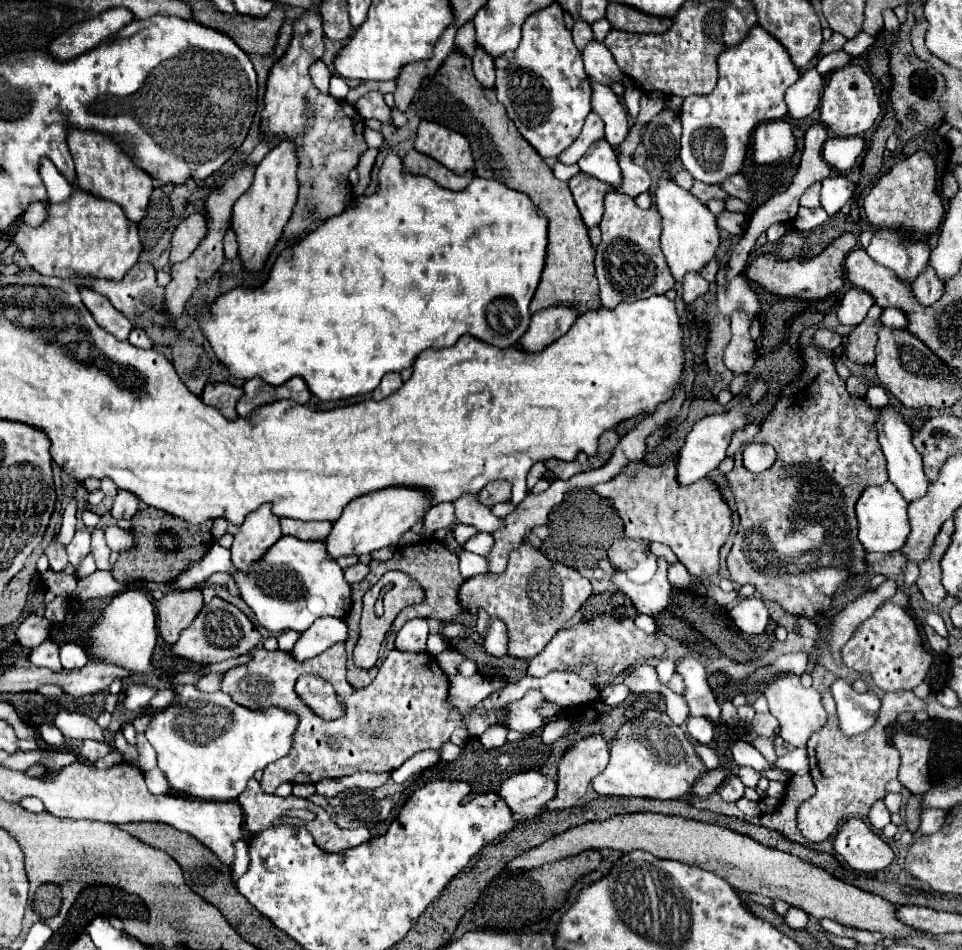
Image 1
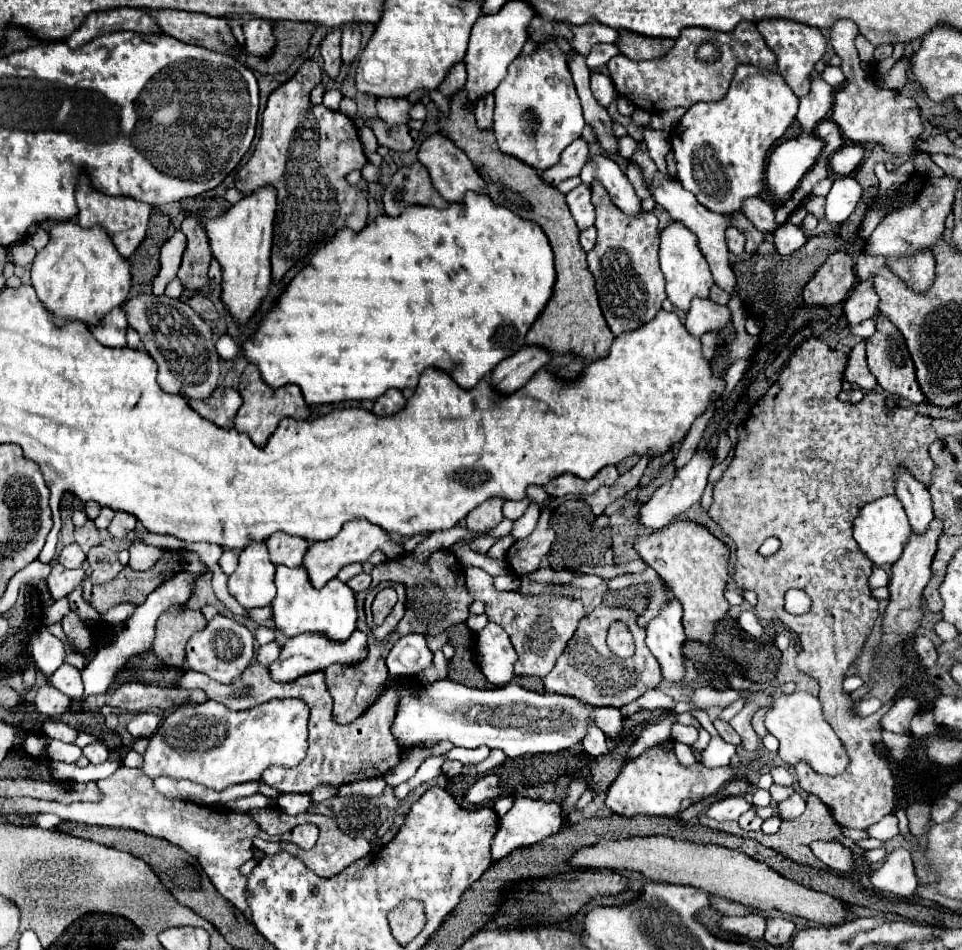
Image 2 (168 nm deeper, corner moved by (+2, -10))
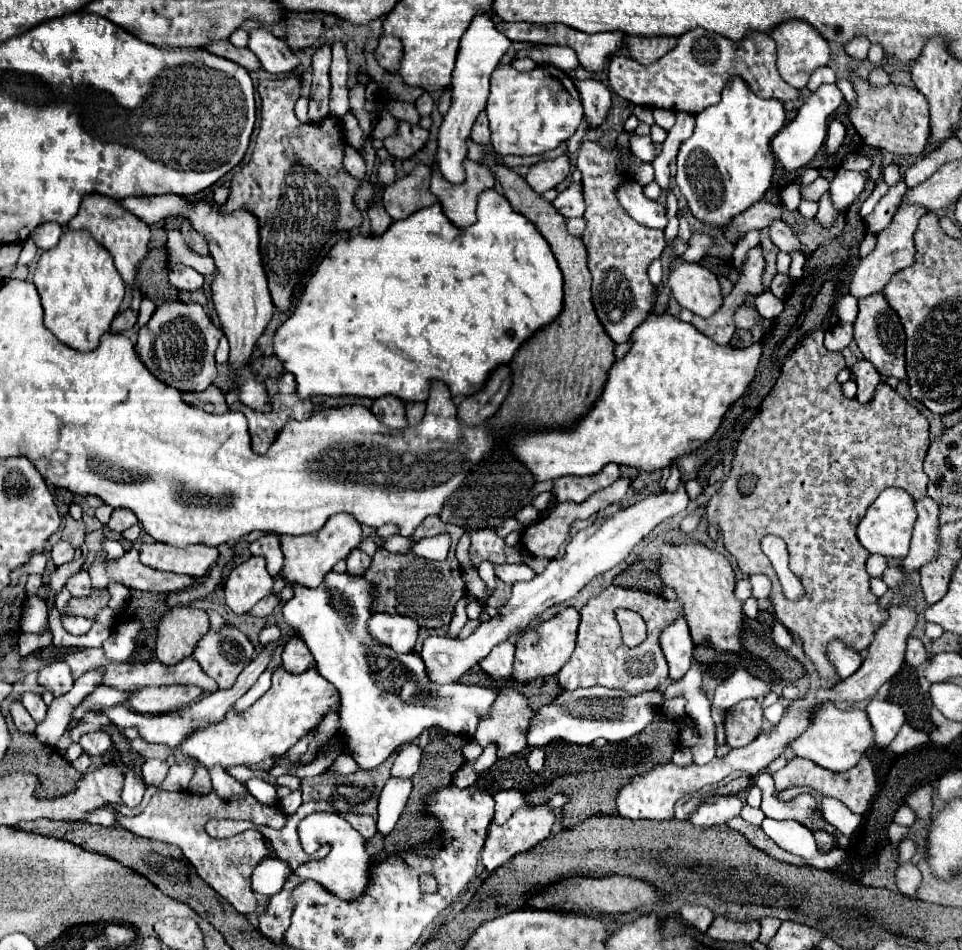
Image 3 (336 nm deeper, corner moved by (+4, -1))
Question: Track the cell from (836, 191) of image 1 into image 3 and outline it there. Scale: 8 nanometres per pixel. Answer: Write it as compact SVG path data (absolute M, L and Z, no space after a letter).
M840 168L830 182L830 196L836 210L846 212L864 190L864 184L866 184L866 178L860 172Z

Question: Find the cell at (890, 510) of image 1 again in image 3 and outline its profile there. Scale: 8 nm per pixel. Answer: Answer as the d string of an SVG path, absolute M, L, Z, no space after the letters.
M886 488L880 492L880 496L872 502L872 506L866 510L864 518L860 520L858 538L870 554L880 554L886 558L902 560L910 548L914 520L916 520L914 498L908 492L904 492L902 488Z

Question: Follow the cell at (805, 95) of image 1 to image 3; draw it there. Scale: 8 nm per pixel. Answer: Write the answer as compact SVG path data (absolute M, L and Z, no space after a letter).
M822 84L818 90L810 92L810 96L800 106L796 118L786 128L782 128L778 136L772 140L772 152L786 172L796 172L798 168L806 166L816 156L816 152L822 148L824 138L826 138L826 118L842 102L844 102L844 96L836 84Z

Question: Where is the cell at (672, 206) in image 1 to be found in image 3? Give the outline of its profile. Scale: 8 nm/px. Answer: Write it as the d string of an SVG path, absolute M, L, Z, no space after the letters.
M670 254L668 264L668 286L676 302L698 316L712 316L722 304L716 276L708 268L686 262L676 254Z

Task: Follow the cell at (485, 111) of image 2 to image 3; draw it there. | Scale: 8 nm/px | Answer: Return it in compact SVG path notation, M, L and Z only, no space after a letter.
M480 112L472 126L472 140L478 144L488 144L490 142L490 130L488 130L488 116L486 112Z

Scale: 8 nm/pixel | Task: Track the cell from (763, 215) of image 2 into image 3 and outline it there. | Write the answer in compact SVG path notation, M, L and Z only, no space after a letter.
M772 220L770 228L770 240L784 252L792 252L792 250L802 250L802 244L796 240L796 236L792 234L790 226L782 220Z

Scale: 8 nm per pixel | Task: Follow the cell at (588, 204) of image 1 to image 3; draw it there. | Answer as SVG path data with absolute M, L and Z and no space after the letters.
M572 182L566 190L562 190L558 194L558 198L552 204L566 218L580 218L580 216L584 216L586 206L584 206L584 196L582 196L582 184L580 182Z

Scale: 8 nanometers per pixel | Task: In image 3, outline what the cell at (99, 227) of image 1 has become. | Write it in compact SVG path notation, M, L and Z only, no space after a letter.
M64 230L60 242L42 252L34 270L34 284L42 298L46 328L76 350L92 350L98 346L100 336L108 332L126 292L112 254L108 254L88 230Z

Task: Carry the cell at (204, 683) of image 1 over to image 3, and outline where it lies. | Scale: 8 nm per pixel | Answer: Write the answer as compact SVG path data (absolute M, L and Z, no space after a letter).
M144 686L128 692L128 704L136 712L170 712L180 710L202 696L198 686Z

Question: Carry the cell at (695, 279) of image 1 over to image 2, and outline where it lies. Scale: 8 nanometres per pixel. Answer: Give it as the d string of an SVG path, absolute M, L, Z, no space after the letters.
M694 299L684 325L692 335L702 337L706 331L722 329L730 321L732 321L732 315L728 307L722 307L710 299Z

